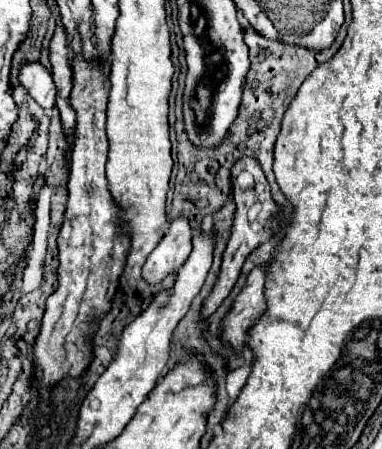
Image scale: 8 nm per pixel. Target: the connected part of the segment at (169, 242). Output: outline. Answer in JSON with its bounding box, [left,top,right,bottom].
[143,219,191,285]

